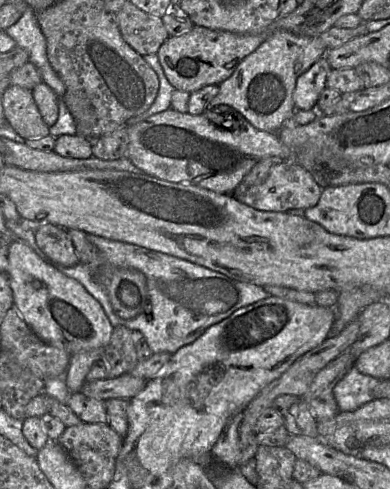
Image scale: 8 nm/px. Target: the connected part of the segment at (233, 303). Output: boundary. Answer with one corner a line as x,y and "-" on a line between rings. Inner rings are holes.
87,234
87,238
99,253
98,258
90,264
79,262
67,267
46,257
60,272
78,281
101,304
114,327
122,325
131,331
141,332
153,354
173,354
236,310
271,296
261,286
231,279
185,259
94,234
-
120,267
136,269
146,277
149,300
147,313
141,313
133,319
125,320
114,313
105,290
111,273

